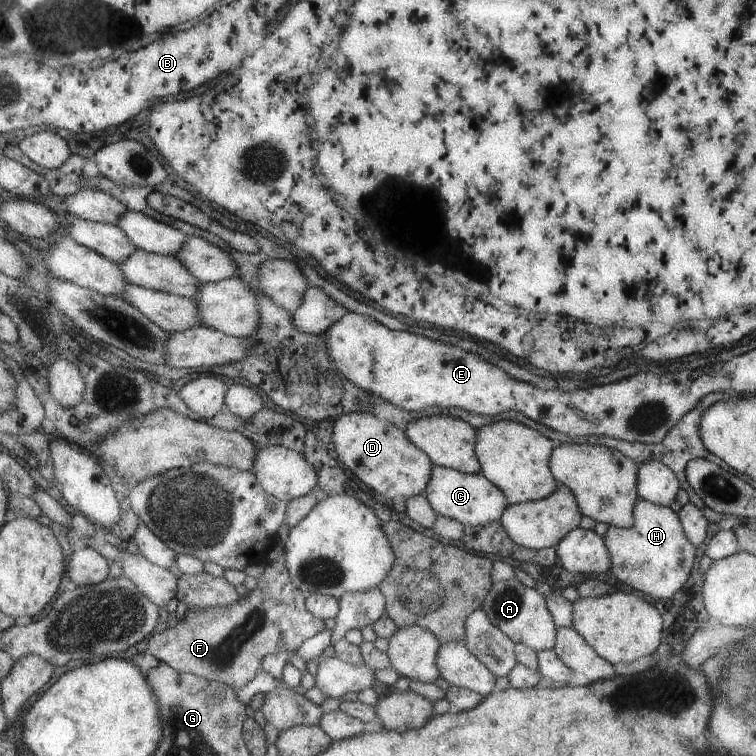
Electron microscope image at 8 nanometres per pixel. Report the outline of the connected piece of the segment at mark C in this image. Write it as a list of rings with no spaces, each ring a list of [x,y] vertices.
[[[434,466],[429,474],[429,482],[424,490],[429,506],[438,516],[453,518],[464,526],[487,526],[489,522],[500,522],[501,514],[507,506],[503,492],[495,488],[481,473],[463,473],[453,468]]]

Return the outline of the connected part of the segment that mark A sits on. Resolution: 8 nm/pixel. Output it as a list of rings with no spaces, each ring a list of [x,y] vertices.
[[[515,577],[492,583],[481,608],[489,622],[510,638],[514,644],[524,644],[536,653],[551,649],[554,645],[556,626],[547,610],[543,595],[521,584]]]

